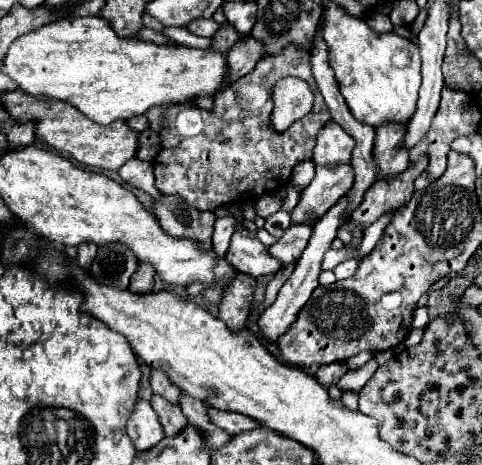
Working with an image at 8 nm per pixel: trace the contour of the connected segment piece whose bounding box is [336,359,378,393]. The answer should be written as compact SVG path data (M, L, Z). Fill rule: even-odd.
M372 359L366 365L358 367L358 369L350 369L336 385L340 391L354 391L358 393L362 389L362 385L366 385L366 381L374 375L374 371L378 369L378 363Z

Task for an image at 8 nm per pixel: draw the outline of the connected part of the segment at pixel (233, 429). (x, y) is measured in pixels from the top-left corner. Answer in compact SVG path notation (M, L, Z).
M208 409L208 415L210 415L212 423L216 423L220 429L228 431L230 435L238 435L242 431L260 427L260 423L256 419L240 415L240 413L224 413L224 411L216 411L216 409Z

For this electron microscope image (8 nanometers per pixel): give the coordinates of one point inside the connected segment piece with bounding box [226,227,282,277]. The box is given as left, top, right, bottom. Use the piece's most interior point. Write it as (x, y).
(246, 253)

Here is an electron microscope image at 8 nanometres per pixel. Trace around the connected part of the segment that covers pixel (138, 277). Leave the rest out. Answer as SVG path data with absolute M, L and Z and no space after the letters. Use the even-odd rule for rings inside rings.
M140 263L130 279L130 289L136 293L150 293L154 287L154 269L148 263Z

